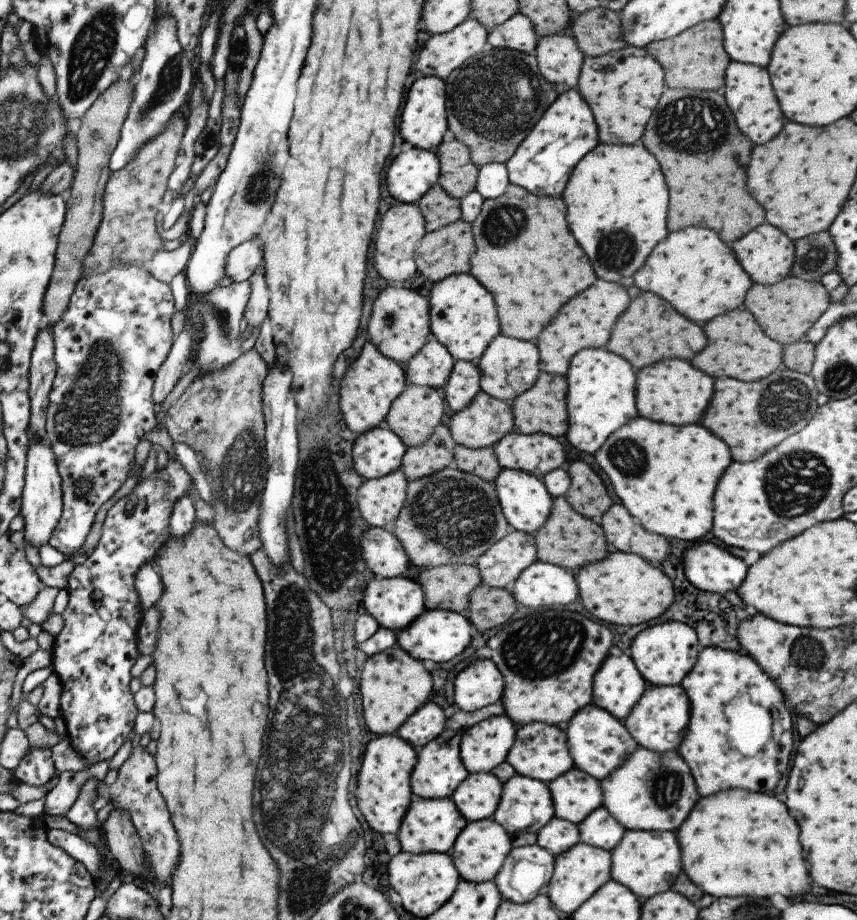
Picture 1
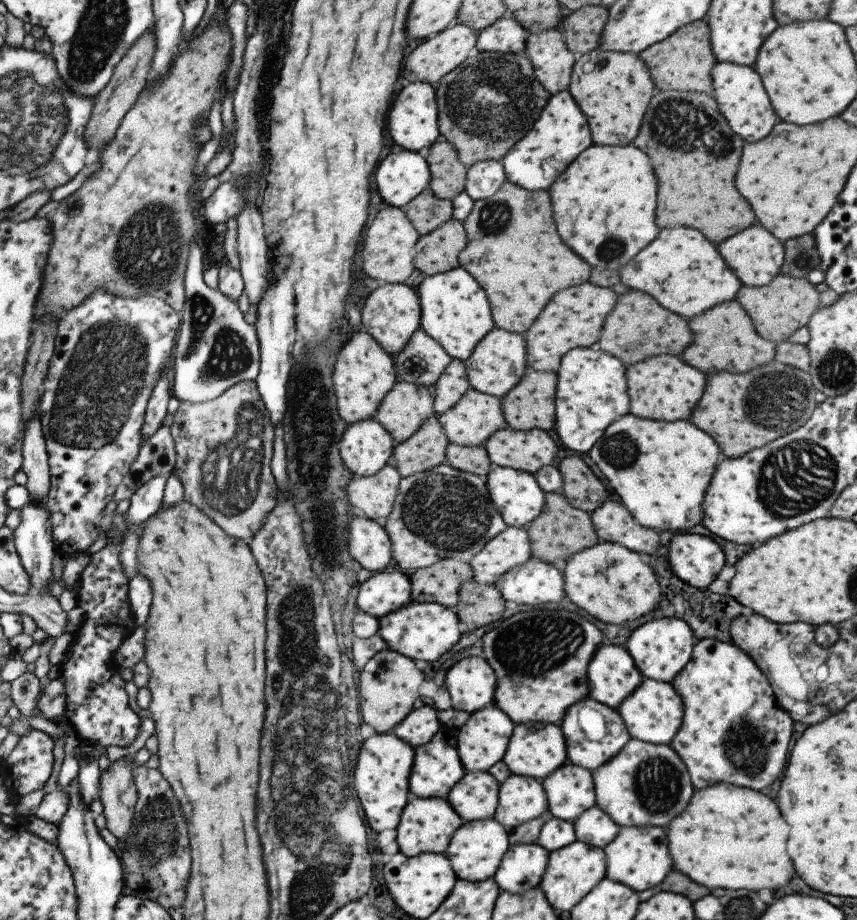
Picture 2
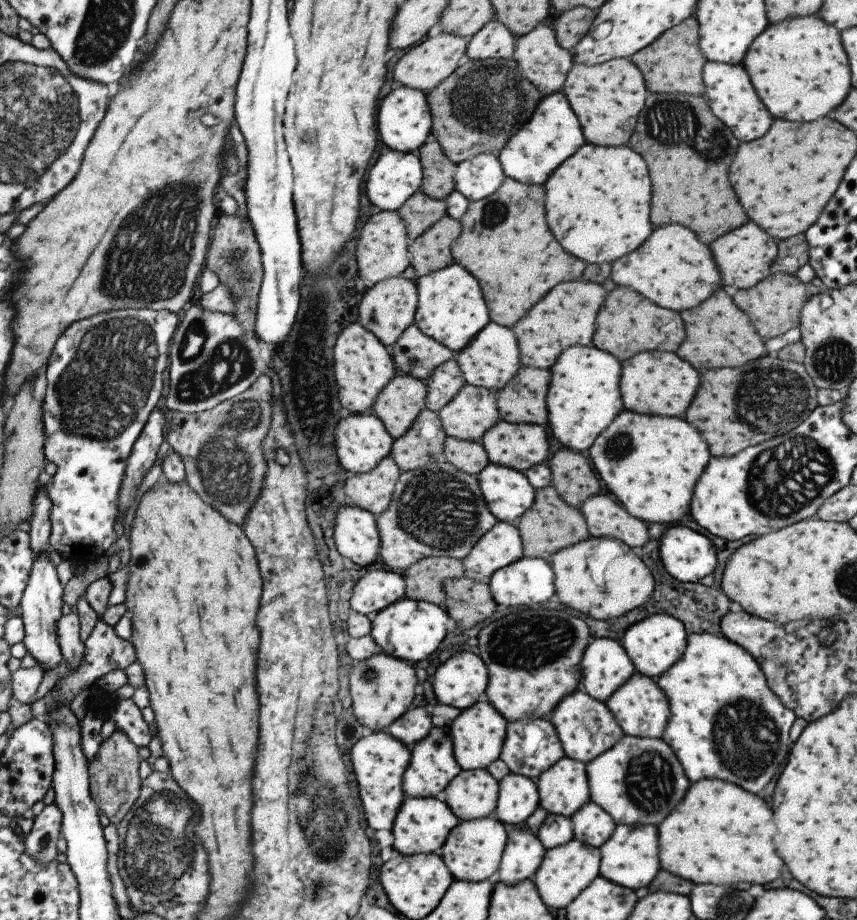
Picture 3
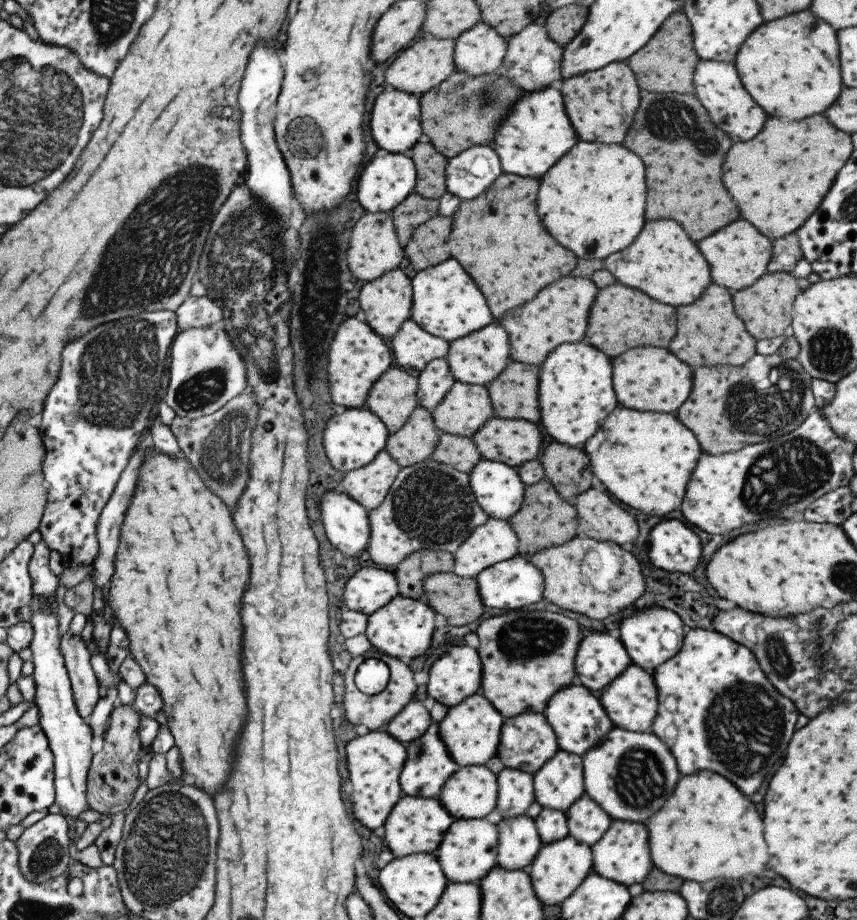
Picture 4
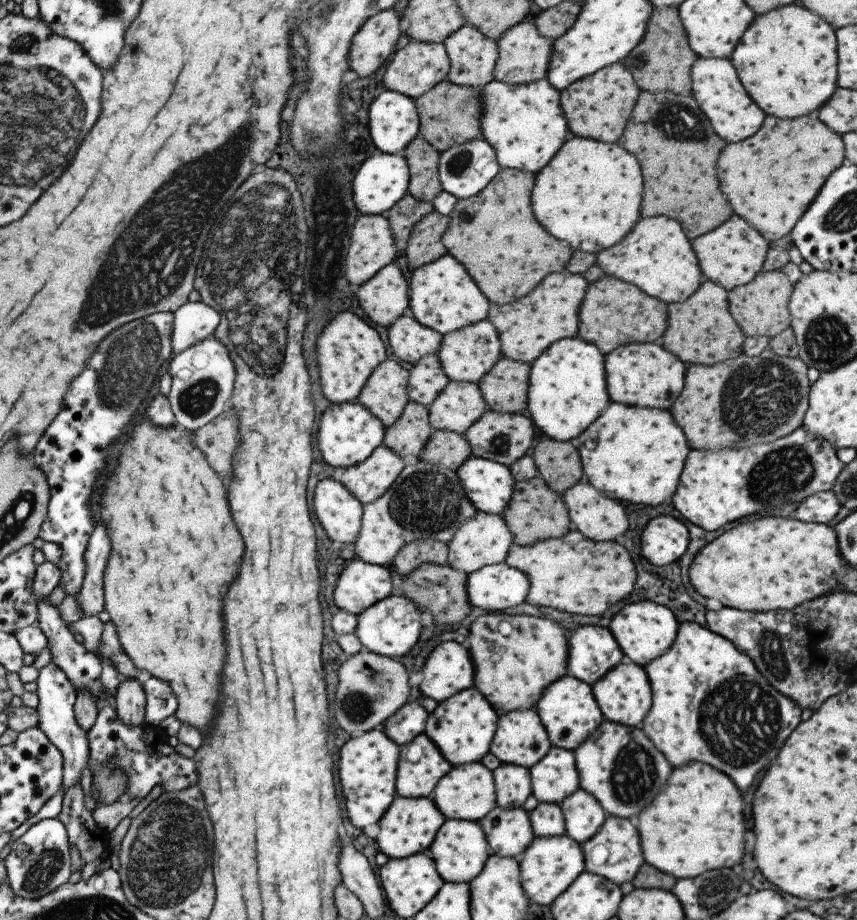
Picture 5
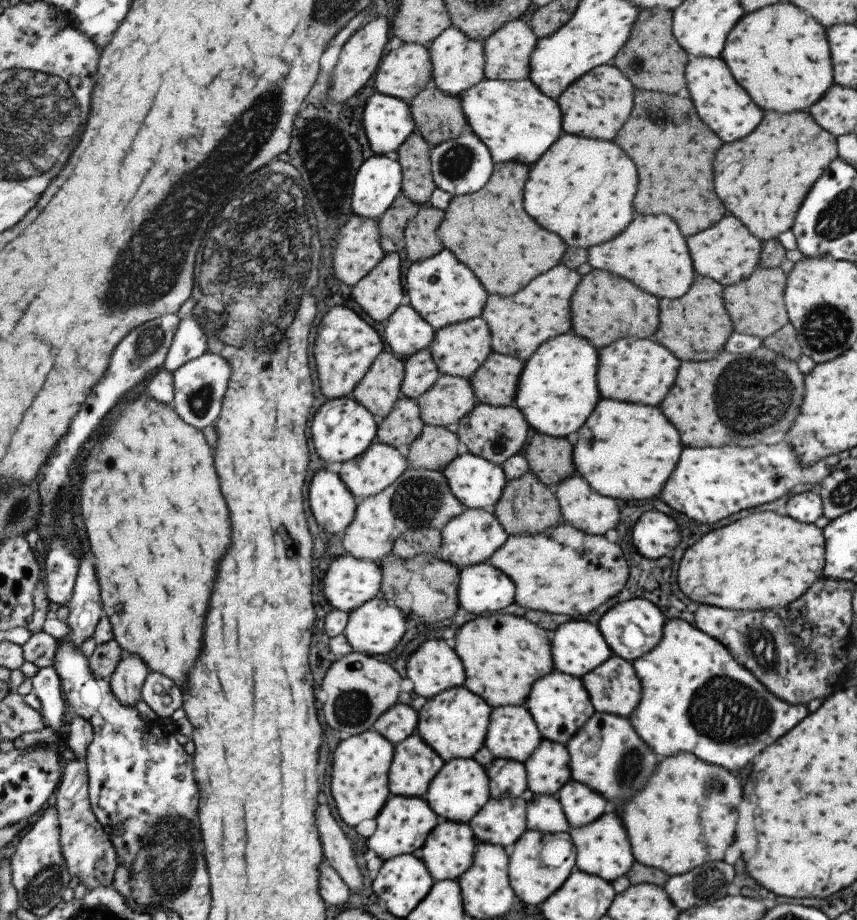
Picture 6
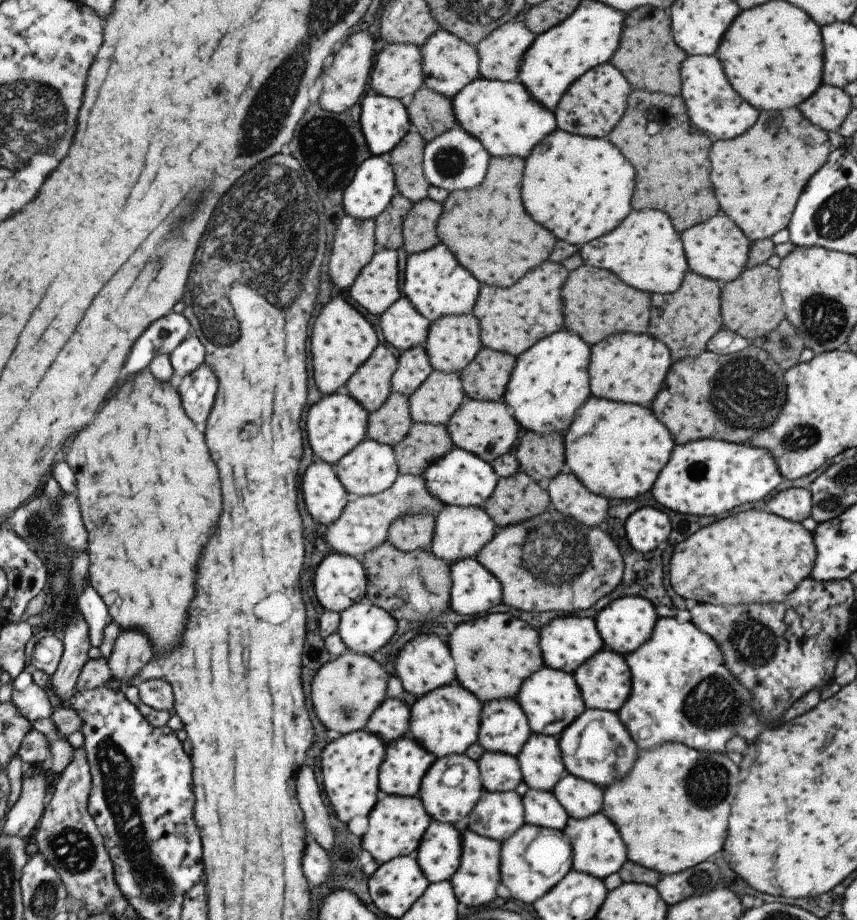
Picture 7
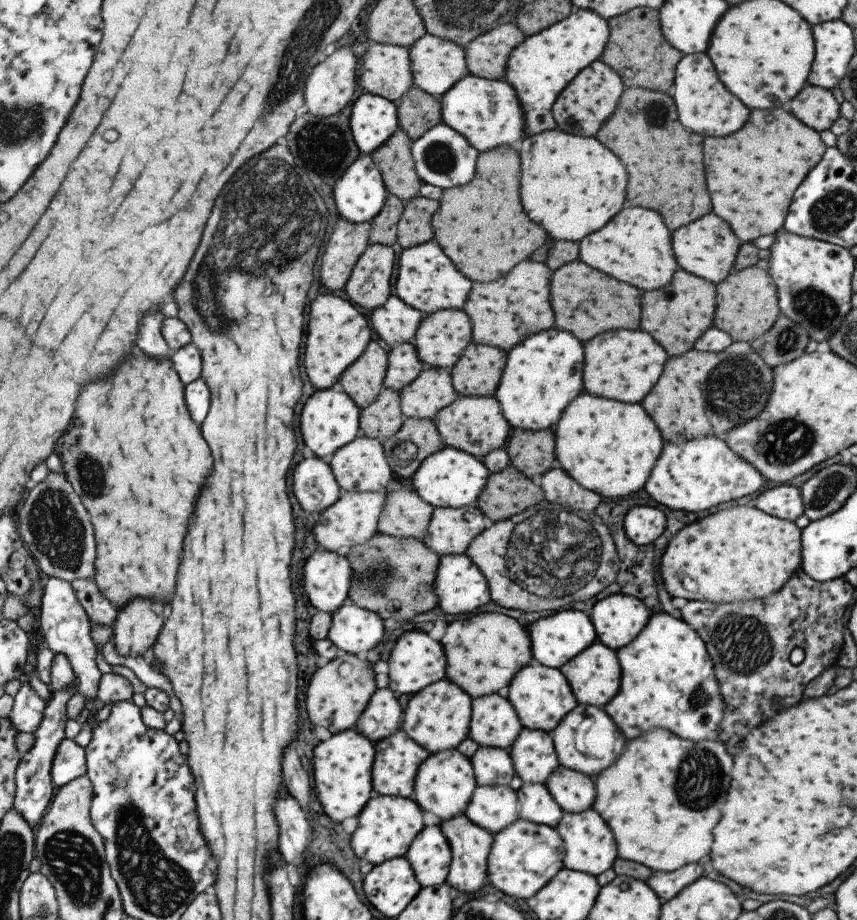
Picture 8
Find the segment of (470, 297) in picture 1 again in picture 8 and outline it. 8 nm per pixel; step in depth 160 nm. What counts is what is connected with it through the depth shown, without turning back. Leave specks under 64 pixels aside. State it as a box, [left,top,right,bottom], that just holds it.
[395,238,471,315]

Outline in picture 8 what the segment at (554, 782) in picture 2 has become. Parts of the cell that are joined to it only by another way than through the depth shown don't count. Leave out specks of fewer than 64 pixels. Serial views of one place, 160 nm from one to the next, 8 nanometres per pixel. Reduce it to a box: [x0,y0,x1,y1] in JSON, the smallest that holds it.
[507,728,559,783]

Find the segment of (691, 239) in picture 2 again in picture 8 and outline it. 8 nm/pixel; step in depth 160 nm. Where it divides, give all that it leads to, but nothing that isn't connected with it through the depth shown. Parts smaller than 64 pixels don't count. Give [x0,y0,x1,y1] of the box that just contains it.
[578,208,678,292]

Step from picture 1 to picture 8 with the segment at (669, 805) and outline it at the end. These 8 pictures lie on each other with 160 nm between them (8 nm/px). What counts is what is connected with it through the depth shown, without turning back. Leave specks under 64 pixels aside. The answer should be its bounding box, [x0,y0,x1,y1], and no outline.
[549,705,624,780]

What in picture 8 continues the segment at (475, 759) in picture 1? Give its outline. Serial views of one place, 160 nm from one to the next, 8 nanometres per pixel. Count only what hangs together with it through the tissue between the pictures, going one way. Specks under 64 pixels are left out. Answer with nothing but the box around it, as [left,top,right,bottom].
[403,678,471,754]

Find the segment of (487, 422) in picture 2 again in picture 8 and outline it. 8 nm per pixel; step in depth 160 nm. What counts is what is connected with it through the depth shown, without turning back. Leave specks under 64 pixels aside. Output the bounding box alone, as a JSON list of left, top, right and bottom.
[399,366,457,419]

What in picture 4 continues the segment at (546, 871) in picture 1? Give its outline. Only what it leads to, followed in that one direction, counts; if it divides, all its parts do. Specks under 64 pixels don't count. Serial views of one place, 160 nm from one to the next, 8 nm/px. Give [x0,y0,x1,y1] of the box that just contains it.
[494,816,542,870]

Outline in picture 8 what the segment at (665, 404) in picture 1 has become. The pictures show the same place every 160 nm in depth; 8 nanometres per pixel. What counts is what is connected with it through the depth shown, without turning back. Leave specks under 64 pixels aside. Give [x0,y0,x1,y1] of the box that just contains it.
[582,328,668,403]

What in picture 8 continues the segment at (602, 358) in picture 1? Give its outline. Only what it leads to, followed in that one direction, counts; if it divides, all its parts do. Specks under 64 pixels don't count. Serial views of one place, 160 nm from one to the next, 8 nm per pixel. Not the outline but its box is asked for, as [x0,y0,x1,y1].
[494,326,583,429]

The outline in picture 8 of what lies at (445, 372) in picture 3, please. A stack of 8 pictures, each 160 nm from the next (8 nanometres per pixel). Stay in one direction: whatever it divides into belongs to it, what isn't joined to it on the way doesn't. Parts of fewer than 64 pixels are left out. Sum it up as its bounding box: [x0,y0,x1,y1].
[383,342,425,392]

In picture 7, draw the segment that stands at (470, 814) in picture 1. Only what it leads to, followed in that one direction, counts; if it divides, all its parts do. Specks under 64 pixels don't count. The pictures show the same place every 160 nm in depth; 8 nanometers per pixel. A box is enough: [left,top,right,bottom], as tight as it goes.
[418,754,483,827]

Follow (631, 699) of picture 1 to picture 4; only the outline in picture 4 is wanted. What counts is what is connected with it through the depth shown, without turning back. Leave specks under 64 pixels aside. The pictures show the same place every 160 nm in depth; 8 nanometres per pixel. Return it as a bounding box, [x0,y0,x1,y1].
[574,632,631,695]

